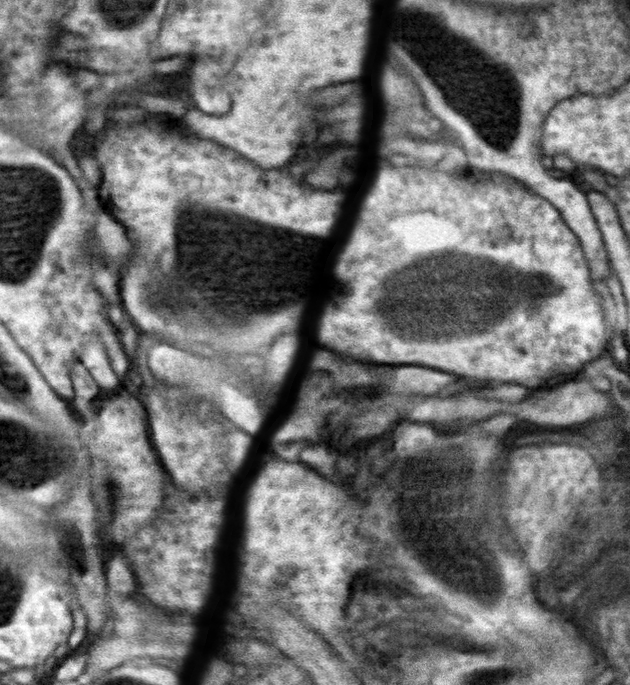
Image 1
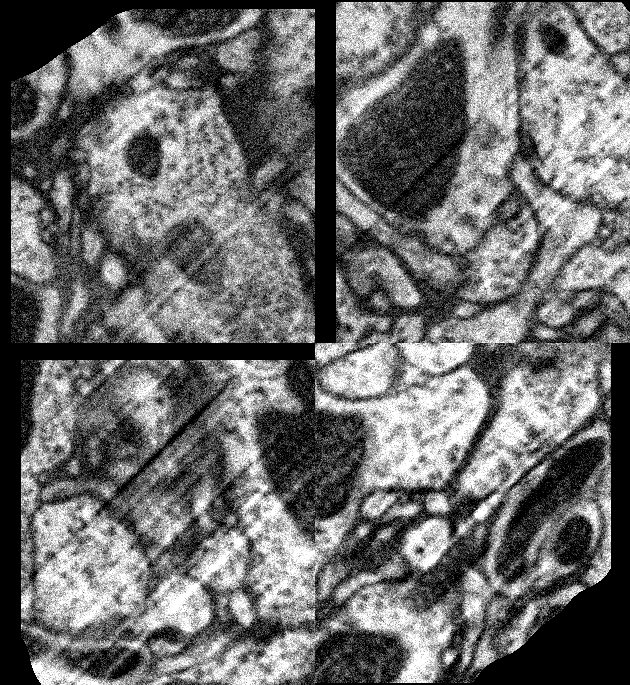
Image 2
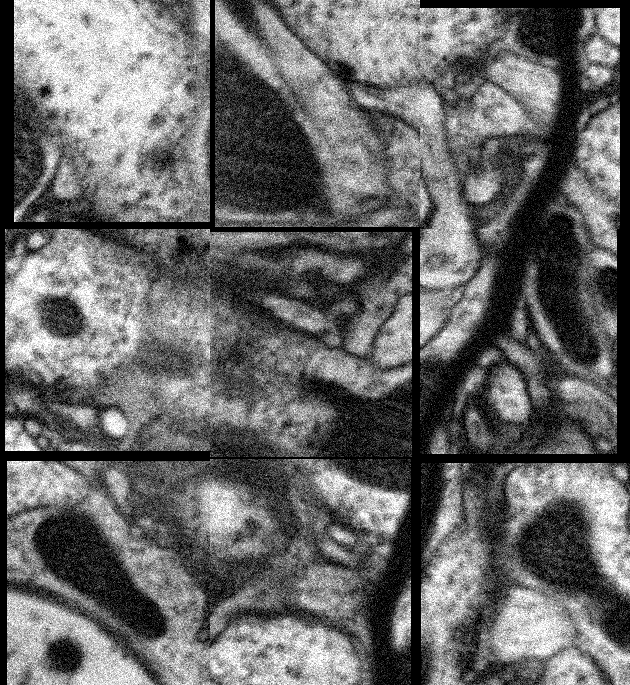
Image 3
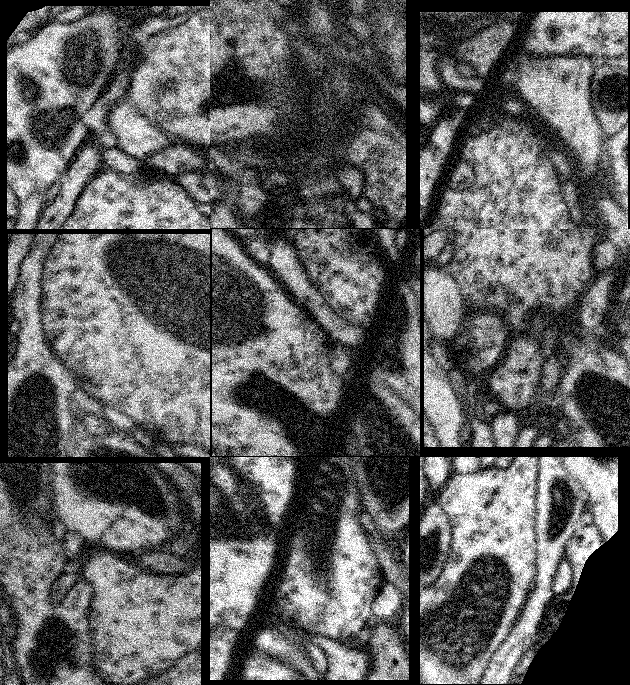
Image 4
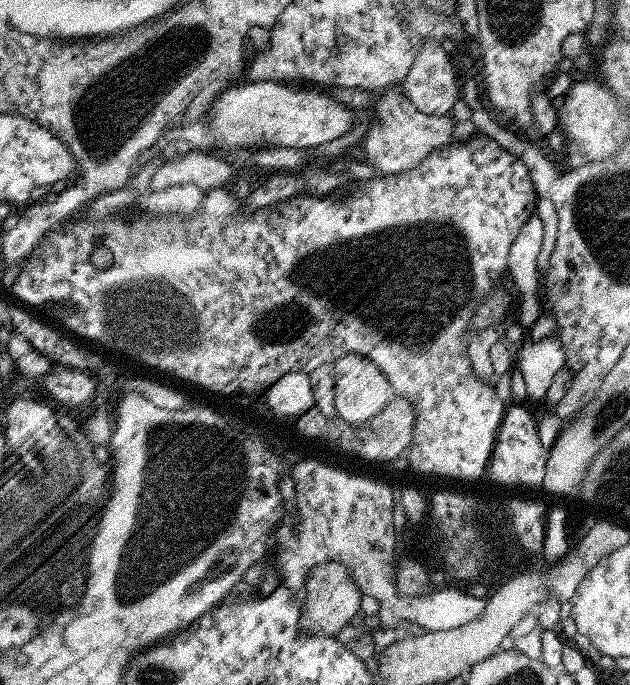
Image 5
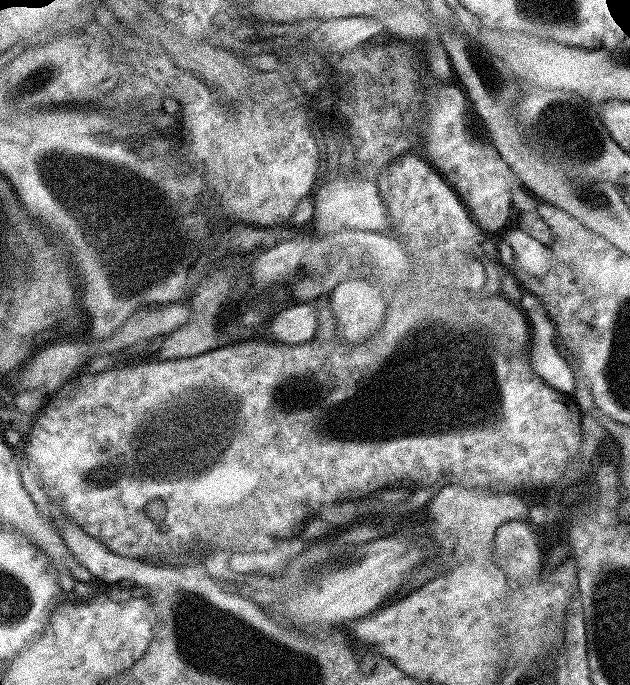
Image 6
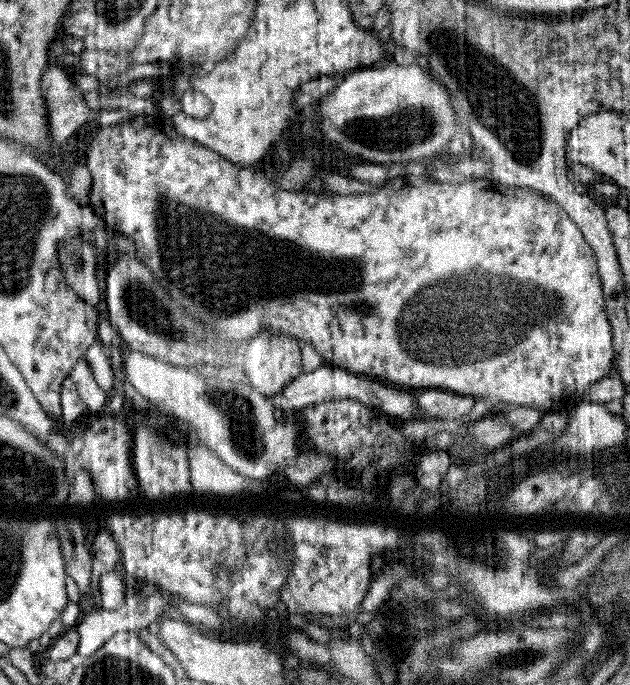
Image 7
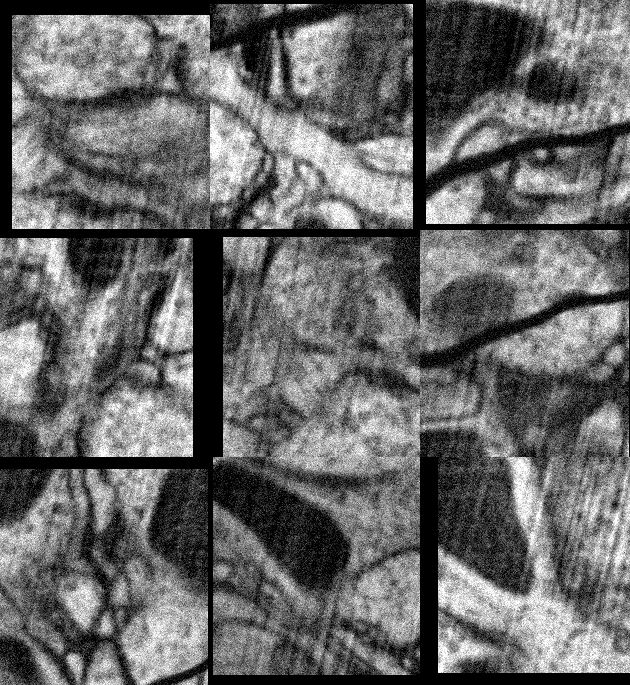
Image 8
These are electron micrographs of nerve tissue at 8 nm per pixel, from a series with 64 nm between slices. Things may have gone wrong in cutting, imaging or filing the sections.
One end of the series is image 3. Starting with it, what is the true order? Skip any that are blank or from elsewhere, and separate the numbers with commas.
3, 2, 8, 5, 6, 1, 7, 4

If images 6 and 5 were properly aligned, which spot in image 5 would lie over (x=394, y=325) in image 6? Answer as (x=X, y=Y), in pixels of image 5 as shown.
(x=386, y=352)

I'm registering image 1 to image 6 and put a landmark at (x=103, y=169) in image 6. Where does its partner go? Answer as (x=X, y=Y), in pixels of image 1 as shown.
(x=444, y=575)

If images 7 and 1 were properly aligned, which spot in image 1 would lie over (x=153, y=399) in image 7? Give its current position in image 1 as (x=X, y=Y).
(x=172, y=383)

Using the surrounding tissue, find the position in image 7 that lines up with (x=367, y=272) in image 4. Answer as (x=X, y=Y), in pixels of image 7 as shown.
(x=335, y=450)

